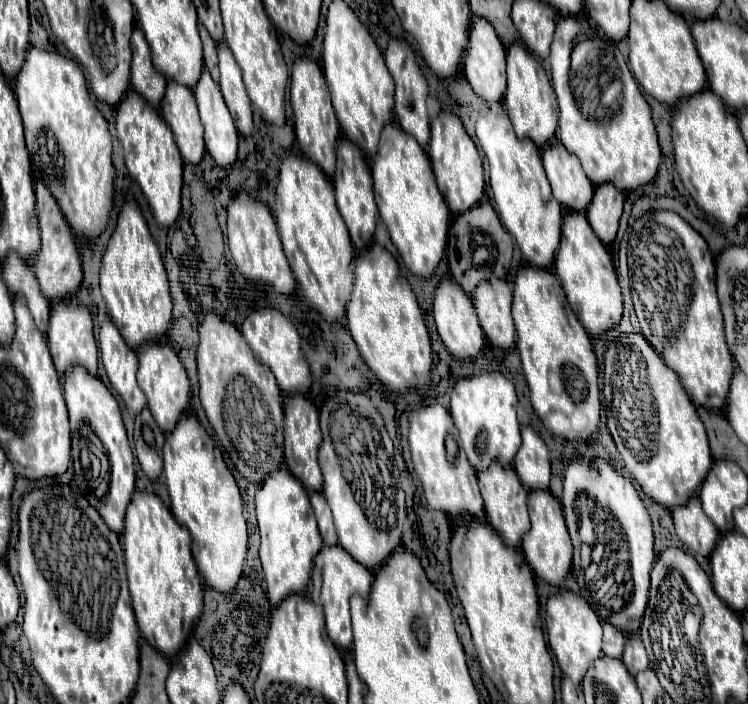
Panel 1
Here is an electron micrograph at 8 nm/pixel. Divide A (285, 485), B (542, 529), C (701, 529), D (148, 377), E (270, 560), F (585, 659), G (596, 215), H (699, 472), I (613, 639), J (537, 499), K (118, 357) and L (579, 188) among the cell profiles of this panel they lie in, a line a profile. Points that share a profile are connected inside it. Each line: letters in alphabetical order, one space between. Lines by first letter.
A E
B J
C
D
F
G
H
I
K
L

